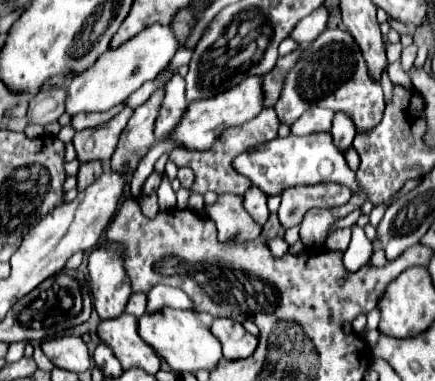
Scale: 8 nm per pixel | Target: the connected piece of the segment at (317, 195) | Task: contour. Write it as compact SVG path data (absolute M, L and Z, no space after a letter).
M341 184L293 186L281 194L278 218L281 225L289 229L299 225L309 209L337 208L341 204L347 204L349 198L349 188L341 188Z

